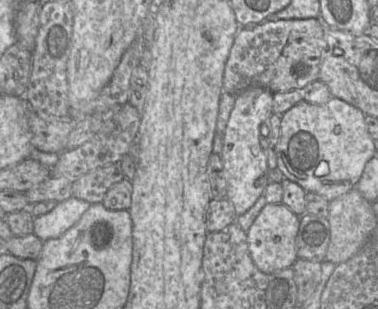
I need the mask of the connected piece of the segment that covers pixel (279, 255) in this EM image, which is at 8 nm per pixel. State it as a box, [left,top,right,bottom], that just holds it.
[247,202,301,274]

